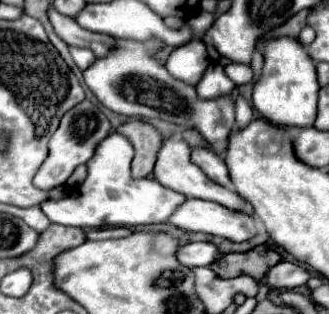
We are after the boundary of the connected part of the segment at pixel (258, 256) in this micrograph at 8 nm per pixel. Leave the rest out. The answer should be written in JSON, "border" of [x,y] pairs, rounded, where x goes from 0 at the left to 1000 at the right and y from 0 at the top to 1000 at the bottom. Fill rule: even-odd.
{"border":[[[781,783],[745,809],[678,809],[641,847],[641,860],[653,860],[653,873],[672,885],[714,885],[751,873],[793,892],[842,834],[854,834],[854,809],[812,783]]]}

